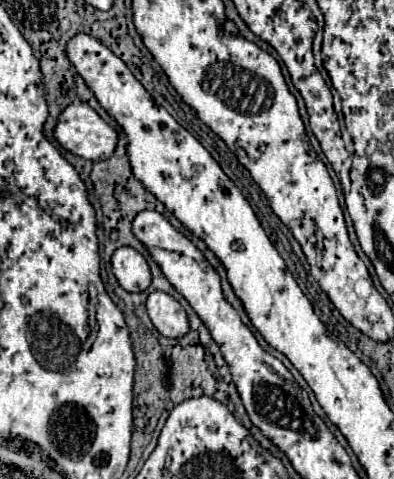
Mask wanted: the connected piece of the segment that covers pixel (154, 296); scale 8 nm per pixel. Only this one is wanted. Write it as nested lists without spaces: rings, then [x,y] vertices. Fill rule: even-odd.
[[[152,292],[146,300],[146,310],[162,336],[180,338],[188,332],[188,318],[184,308],[166,292]]]

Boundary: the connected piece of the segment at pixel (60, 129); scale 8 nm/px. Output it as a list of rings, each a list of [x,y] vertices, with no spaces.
[[[74,100],[58,116],[54,138],[64,150],[96,162],[112,156],[118,134],[88,104]]]

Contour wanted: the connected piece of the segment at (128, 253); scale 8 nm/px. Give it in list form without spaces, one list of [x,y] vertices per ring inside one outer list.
[[[130,246],[118,248],[112,254],[112,272],[118,284],[128,292],[142,292],[152,282],[148,262],[140,252],[136,252]]]

